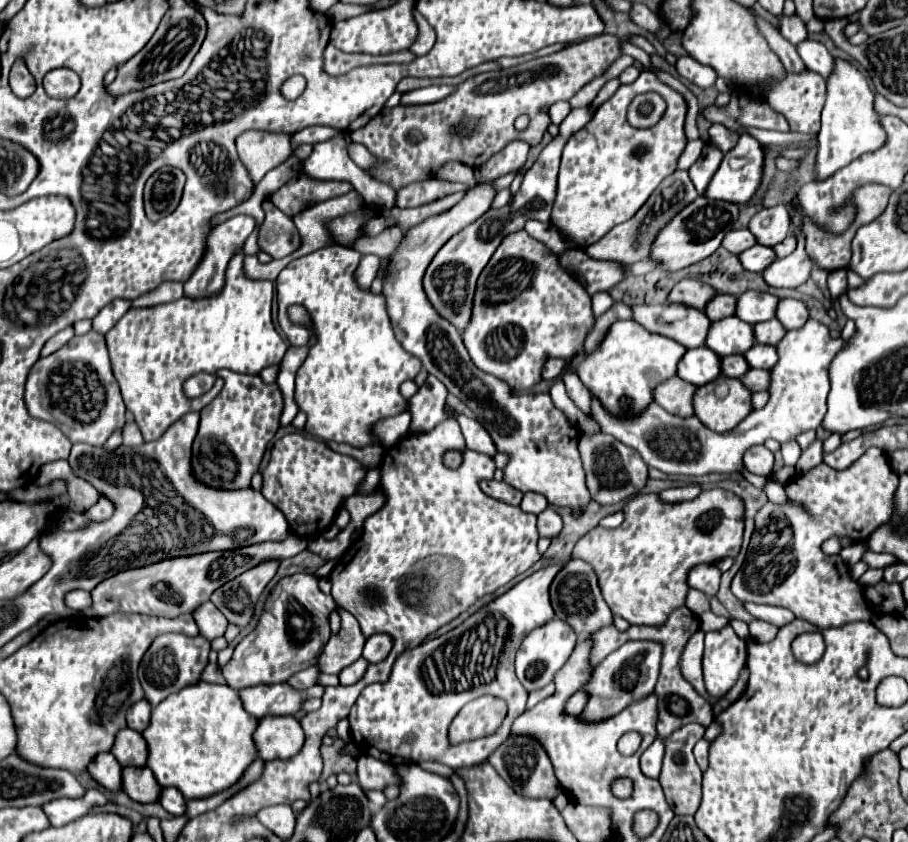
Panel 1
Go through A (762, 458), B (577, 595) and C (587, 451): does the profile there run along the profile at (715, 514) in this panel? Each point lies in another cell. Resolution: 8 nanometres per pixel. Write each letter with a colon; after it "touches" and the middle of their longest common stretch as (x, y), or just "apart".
A: apart
B: touches (597, 583)
C: touches (631, 497)

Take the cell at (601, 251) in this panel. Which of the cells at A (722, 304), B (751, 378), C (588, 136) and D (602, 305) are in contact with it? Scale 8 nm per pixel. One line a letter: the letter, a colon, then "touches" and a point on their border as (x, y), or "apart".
A: apart
B: apart
C: touches (634, 213)
D: apart

